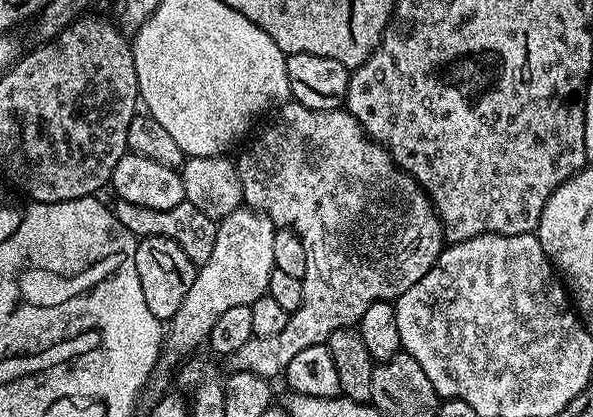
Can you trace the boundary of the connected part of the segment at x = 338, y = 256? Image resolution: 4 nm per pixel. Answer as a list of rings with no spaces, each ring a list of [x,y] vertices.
[[[288,101],[274,112],[275,120],[240,153],[237,158],[237,168],[239,171],[239,181],[241,183],[241,193],[243,194],[244,204],[253,211],[262,212],[272,220],[276,228],[286,229],[288,231],[331,231],[331,251],[329,257],[325,259],[325,263],[310,263],[309,267],[312,272],[323,267],[323,273],[313,273],[313,277],[308,278],[303,284],[303,296],[301,297],[301,305],[296,311],[290,312],[287,317],[285,329],[281,329],[281,333],[277,333],[277,337],[265,337],[264,339],[251,338],[245,341],[245,345],[241,345],[241,349],[237,349],[237,353],[233,353],[229,357],[229,365],[231,371],[248,371],[249,373],[257,373],[261,378],[271,381],[274,375],[282,376],[287,370],[289,361],[293,361],[293,357],[297,357],[297,353],[301,353],[301,349],[309,349],[309,345],[317,345],[318,343],[326,344],[329,333],[333,333],[342,327],[355,327],[359,319],[365,313],[365,309],[369,309],[369,305],[380,301],[394,301],[400,295],[405,293],[405,289],[413,289],[413,285],[417,285],[417,281],[421,281],[421,277],[425,277],[425,273],[429,273],[429,269],[433,269],[433,265],[437,261],[437,257],[443,252],[445,240],[443,237],[443,222],[439,220],[439,214],[435,212],[434,205],[431,200],[423,193],[422,187],[411,178],[405,171],[400,171],[394,159],[392,159],[387,148],[381,144],[368,139],[363,133],[363,127],[346,111],[340,109],[338,111],[318,111],[317,109],[309,109],[305,105],[294,101]]]

